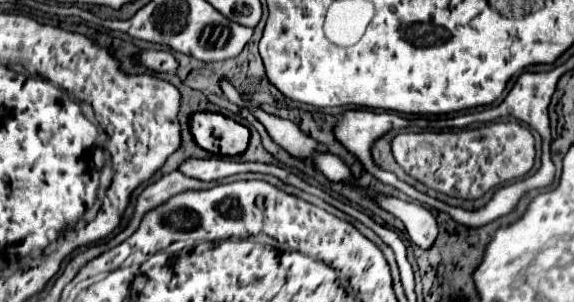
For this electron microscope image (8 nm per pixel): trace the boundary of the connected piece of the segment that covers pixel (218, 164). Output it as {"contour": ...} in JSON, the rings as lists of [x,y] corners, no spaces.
{"contour":[[[189,158],[187,162],[181,164],[179,168],[183,174],[197,178],[197,180],[221,180],[229,178],[241,172],[261,172],[261,174],[279,174],[273,164],[261,164],[261,162],[233,162],[229,158],[207,158],[207,160],[197,160]]]}

